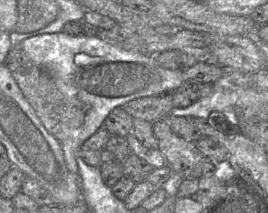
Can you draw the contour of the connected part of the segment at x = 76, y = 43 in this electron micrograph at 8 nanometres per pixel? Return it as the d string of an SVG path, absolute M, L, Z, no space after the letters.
M64 32L47 33L25 39L19 46L33 63L42 68L53 78L58 89L69 103L83 108L85 113L83 124L69 139L63 140L60 143L66 166L75 176L78 174L76 158L79 150L82 148L84 142L103 126L106 117L112 110L134 99L155 96L178 88L185 83L182 71L161 67L156 62L155 55L146 55L124 49L118 43L109 41L98 35L74 36Z

